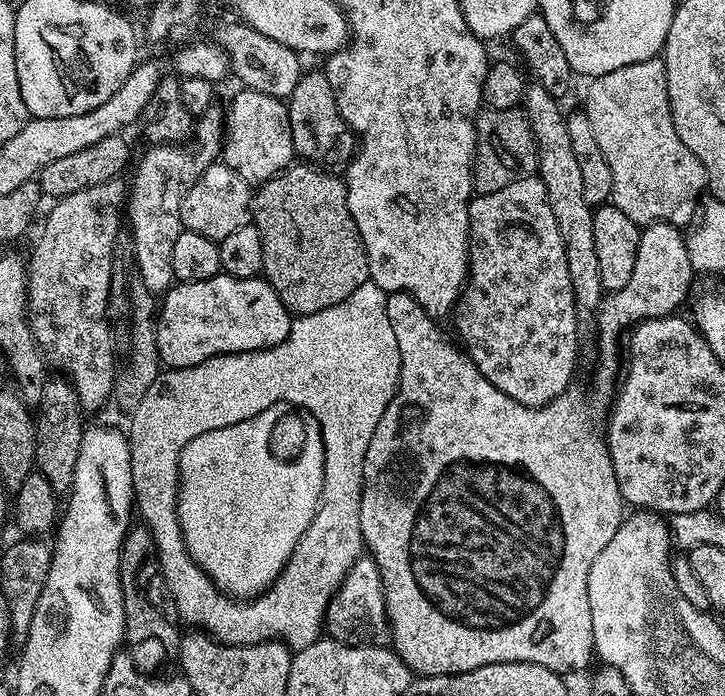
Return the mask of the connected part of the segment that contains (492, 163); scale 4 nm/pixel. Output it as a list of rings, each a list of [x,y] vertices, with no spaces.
[[[485,107],[476,117],[476,156],[472,160],[472,186],[477,193],[493,192],[502,190],[511,180],[521,180],[523,176],[535,176],[538,169],[538,150],[536,149],[536,139],[530,130],[528,121],[524,118],[523,111],[494,110]]]

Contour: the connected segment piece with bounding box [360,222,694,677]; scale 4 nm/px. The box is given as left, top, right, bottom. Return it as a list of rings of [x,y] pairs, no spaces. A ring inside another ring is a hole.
[[[666,222],[647,225],[640,233],[638,258],[634,258],[634,275],[630,282],[626,282],[622,290],[607,293],[596,311],[594,333],[600,339],[600,353],[596,356],[596,369],[592,372],[592,388],[570,386],[562,394],[558,394],[558,398],[541,408],[522,406],[522,402],[514,402],[510,394],[502,394],[498,386],[494,386],[476,369],[476,364],[467,351],[459,347],[456,349],[444,337],[443,330],[436,325],[439,323],[413,296],[405,292],[387,293],[386,318],[390,318],[390,326],[394,326],[394,338],[398,338],[400,351],[400,385],[396,387],[396,397],[390,402],[390,406],[386,406],[386,414],[382,414],[382,419],[374,429],[370,446],[366,446],[360,525],[367,555],[371,556],[380,571],[390,636],[392,632],[391,647],[417,677],[456,676],[460,672],[478,670],[482,666],[502,662],[530,662],[546,666],[546,670],[551,672],[569,674],[568,672],[582,671],[594,660],[594,622],[590,622],[588,597],[590,566],[594,566],[594,558],[602,554],[606,542],[614,538],[621,522],[626,518],[626,505],[608,453],[608,441],[602,431],[602,421],[613,403],[614,393],[622,376],[621,340],[625,333],[644,320],[656,320],[659,316],[679,313],[688,291],[692,288],[692,279],[694,273],[690,266],[685,233],[677,225]]]

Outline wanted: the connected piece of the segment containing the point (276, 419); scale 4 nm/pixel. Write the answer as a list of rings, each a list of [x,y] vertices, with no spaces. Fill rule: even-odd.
[[[275,404],[246,422],[198,434],[180,455],[176,513],[186,550],[200,569],[229,596],[251,598],[265,592],[286,566],[294,546],[320,505],[324,481],[322,434],[314,417],[294,404]]]

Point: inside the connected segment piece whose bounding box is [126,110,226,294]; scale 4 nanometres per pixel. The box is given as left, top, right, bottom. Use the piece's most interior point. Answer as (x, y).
(153, 203)

